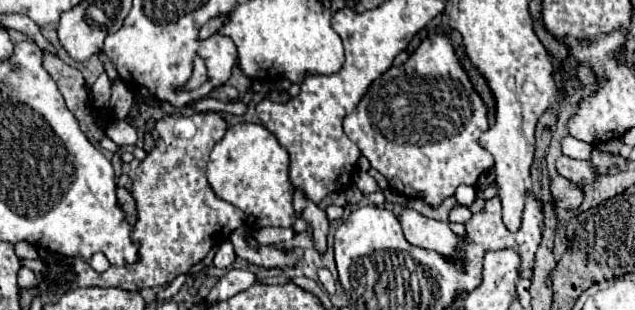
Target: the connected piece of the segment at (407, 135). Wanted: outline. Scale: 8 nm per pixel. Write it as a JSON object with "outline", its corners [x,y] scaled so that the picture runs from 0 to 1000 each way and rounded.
{"outline":[[[677,110],[668,123],[633,213],[617,213],[589,258],[561,355],[542,381],[545,439],[583,516],[583,535],[611,581],[611,606],[639,639],[661,639],[680,671],[690,671],[702,639],[715,632],[724,594],[746,600],[756,561],[778,535],[778,503],[753,458],[765,413],[772,413],[765,335],[731,232],[702,110]]]}

